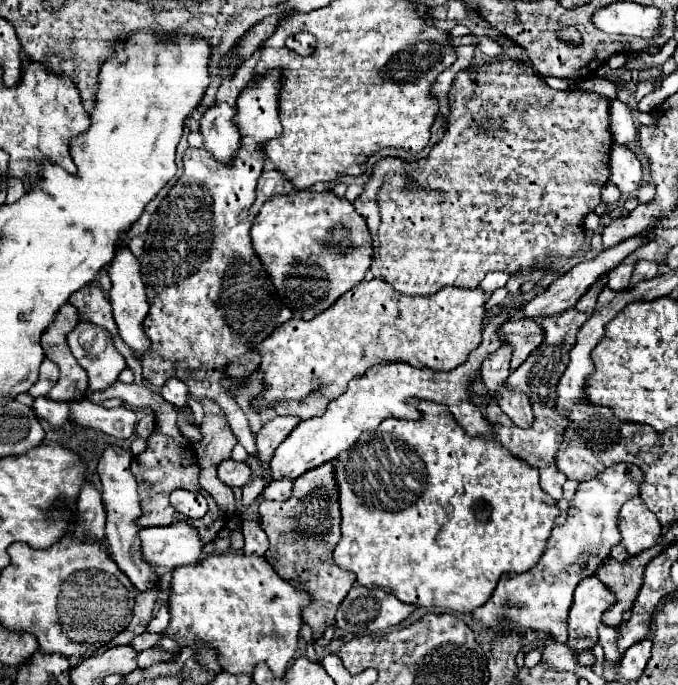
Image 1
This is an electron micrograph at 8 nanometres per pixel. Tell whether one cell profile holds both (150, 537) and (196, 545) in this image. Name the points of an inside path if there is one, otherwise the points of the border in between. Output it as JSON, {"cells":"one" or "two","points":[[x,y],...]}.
{"cells":"one","points":[[173,540]]}

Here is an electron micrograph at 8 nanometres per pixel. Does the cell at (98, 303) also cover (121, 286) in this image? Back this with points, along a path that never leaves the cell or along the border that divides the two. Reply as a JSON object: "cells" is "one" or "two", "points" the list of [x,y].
{"cells":"two","points":[[108,294],[119,335],[126,343],[126,346],[130,347],[133,357],[138,360]]}

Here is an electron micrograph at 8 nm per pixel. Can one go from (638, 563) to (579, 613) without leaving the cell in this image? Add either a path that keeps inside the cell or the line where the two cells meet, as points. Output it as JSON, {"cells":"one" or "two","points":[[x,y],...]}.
{"cells":"two","points":[[595,575],[615,598],[615,604],[611,605],[602,614],[601,623]]}

